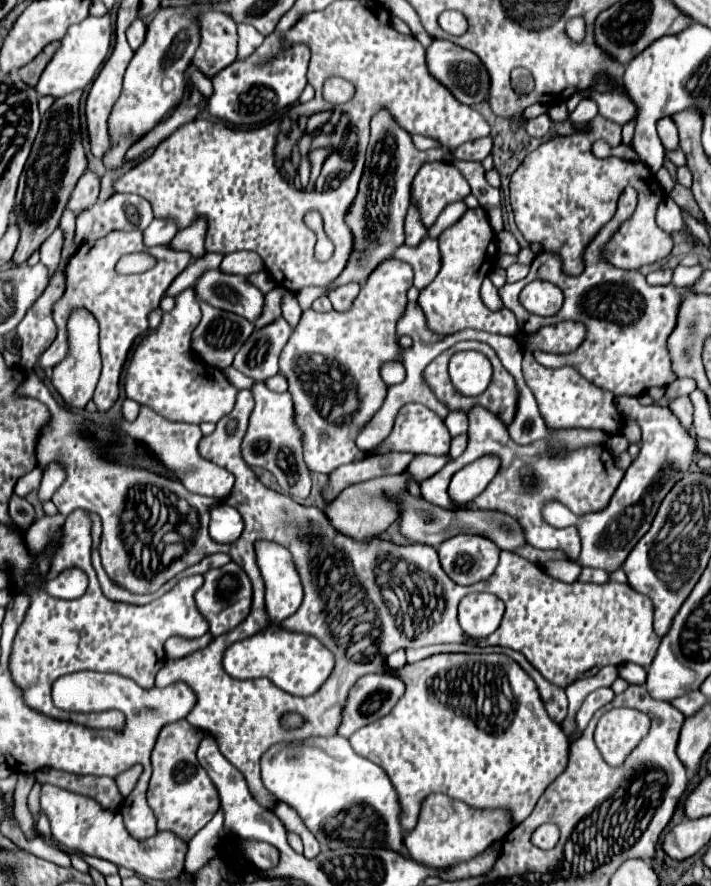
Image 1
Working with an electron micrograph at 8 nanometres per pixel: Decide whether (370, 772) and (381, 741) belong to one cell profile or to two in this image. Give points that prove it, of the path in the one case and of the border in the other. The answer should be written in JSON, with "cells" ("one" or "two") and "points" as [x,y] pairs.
{"cells":"two","points":[[348,738],[355,753],[377,763],[388,774],[398,794],[401,809],[400,821],[403,832]]}

